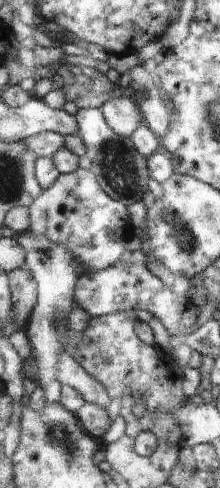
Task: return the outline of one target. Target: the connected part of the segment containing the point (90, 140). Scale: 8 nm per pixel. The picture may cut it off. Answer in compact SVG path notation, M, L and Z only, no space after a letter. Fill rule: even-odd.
M81 108L77 117L81 127L79 135L87 146L86 155L92 158L91 170L95 171L95 174L101 181L102 187L105 187L105 190L115 200L120 200L124 205L134 205L136 201L142 201L144 196L148 195L148 191L150 191L150 188L148 188L148 181L150 181L150 177L153 177L149 166L149 159L138 151L132 138L120 135L110 125L103 108Z

